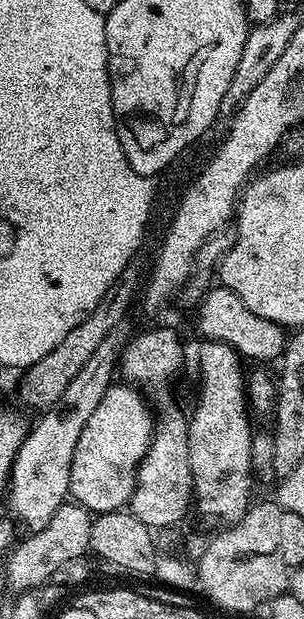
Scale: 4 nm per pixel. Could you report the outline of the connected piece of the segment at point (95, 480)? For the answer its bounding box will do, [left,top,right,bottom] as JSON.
[68,382,154,514]

